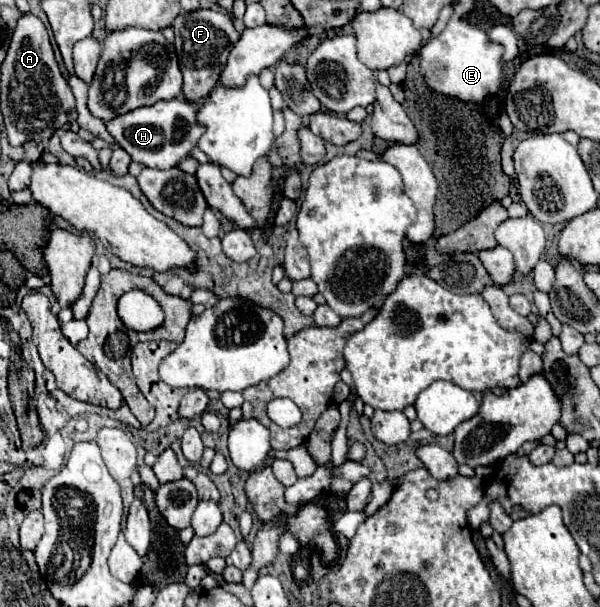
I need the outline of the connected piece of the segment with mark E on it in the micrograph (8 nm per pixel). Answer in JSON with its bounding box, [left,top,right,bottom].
[420,17,504,103]

